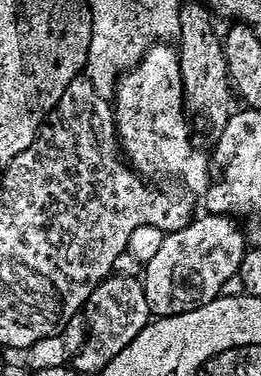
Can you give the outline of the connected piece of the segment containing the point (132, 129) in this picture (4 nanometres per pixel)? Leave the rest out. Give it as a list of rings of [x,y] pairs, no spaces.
[[[159,41],[151,45],[137,65],[121,72],[112,96],[112,106],[123,156],[139,175],[150,181],[179,179],[187,187],[187,192],[205,192],[212,182],[210,159],[204,152],[197,151],[190,140],[190,127],[186,124],[188,112],[185,103],[182,102],[182,70],[178,64],[178,52],[169,42]]]

